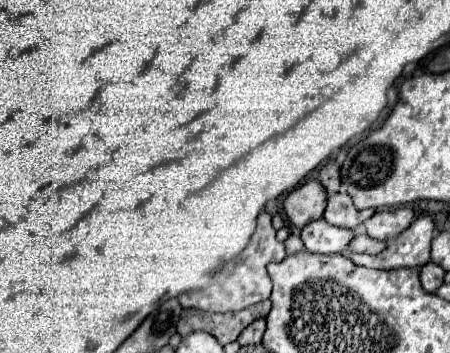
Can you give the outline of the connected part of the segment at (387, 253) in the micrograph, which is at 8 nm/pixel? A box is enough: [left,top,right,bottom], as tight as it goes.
[346,217,434,269]

